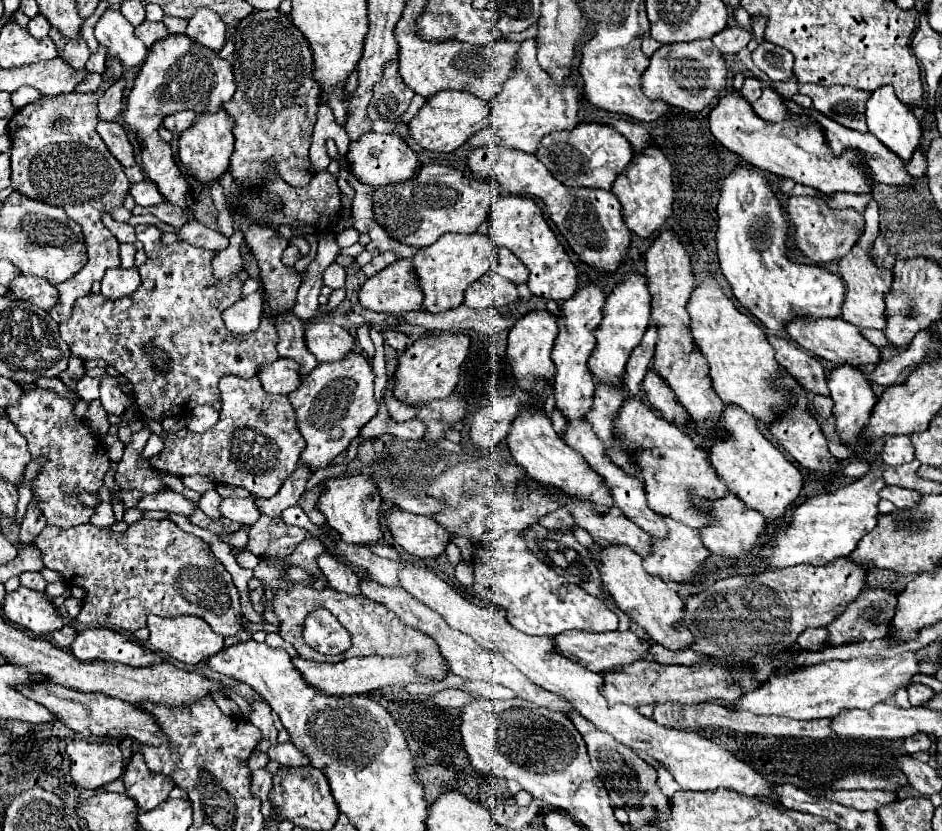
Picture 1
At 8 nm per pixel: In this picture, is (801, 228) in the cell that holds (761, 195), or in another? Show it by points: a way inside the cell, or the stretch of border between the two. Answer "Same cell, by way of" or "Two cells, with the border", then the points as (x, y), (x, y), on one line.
Two cells, with the border (785, 207), (787, 221), (790, 226), (790, 242)

